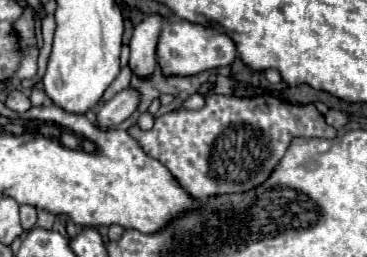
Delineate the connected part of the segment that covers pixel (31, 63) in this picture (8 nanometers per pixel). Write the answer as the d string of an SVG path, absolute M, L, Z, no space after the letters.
M37 45L27 51L27 57L23 59L23 63L21 63L19 71L17 71L19 79L33 79L35 77L35 73L37 73L37 55L39 55Z

